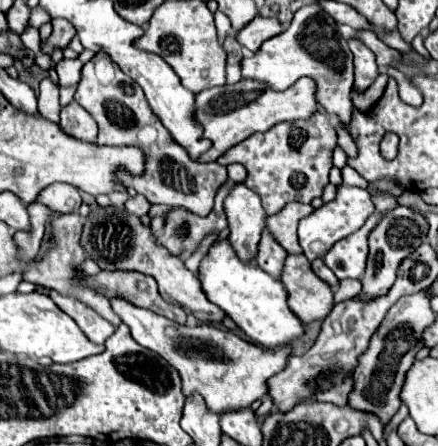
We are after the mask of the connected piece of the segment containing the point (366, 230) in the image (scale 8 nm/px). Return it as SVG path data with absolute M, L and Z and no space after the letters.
M374 211L358 231L334 243L334 247L324 255L326 267L332 269L338 279L362 277L366 267L366 257L368 257L368 235L378 225L380 219L382 219L382 213Z

